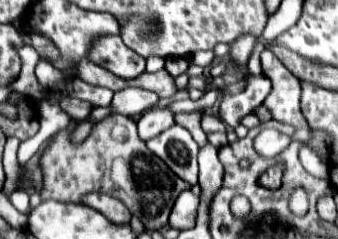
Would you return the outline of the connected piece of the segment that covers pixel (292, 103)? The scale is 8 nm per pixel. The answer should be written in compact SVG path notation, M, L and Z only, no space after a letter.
M271 51L270 55L261 55L260 61L262 73L272 81L272 91L264 103L266 109L270 111L274 121L292 125L296 129L294 139L308 143L312 139L312 129L308 127L308 121L304 119L300 109L300 93L302 93L300 81Z

